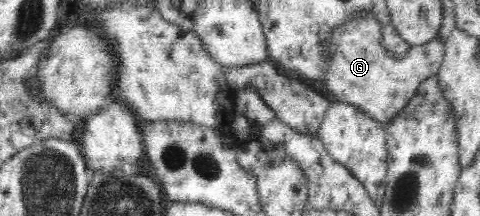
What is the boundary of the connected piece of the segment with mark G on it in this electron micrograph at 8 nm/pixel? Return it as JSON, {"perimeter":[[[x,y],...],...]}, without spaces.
{"perimeter":[[[372,16],[348,18],[341,26],[336,26],[328,36],[328,68],[323,80],[328,92],[338,101],[347,102],[368,113],[374,120],[388,123],[402,113],[404,106],[416,96],[420,83],[434,77],[444,58],[444,38],[438,36],[421,45],[411,46],[404,58],[396,58],[381,43],[380,23]]]}

